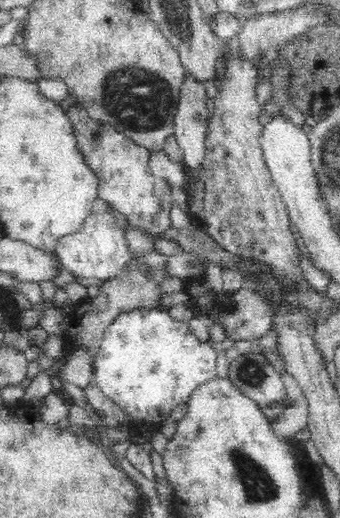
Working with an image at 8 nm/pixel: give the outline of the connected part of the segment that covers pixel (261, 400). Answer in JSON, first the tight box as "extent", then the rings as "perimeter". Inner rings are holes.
{"extent":[227,350,287,408],"perimeter":[[[249,350],[247,354],[230,360],[227,377],[245,396],[265,408],[287,398],[281,376],[280,366],[271,363],[267,354]]]}

